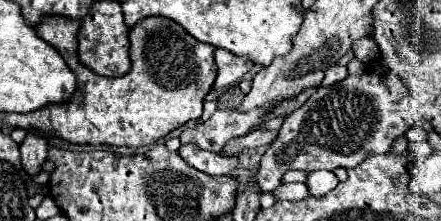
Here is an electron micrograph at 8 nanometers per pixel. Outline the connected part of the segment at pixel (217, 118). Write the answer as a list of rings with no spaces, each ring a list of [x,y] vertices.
[[[216,109],[208,121],[198,123],[194,127],[186,127],[180,135],[180,141],[182,143],[194,141],[204,151],[220,153],[220,149],[228,139],[248,133],[270,113],[272,109],[252,109],[252,111]]]

